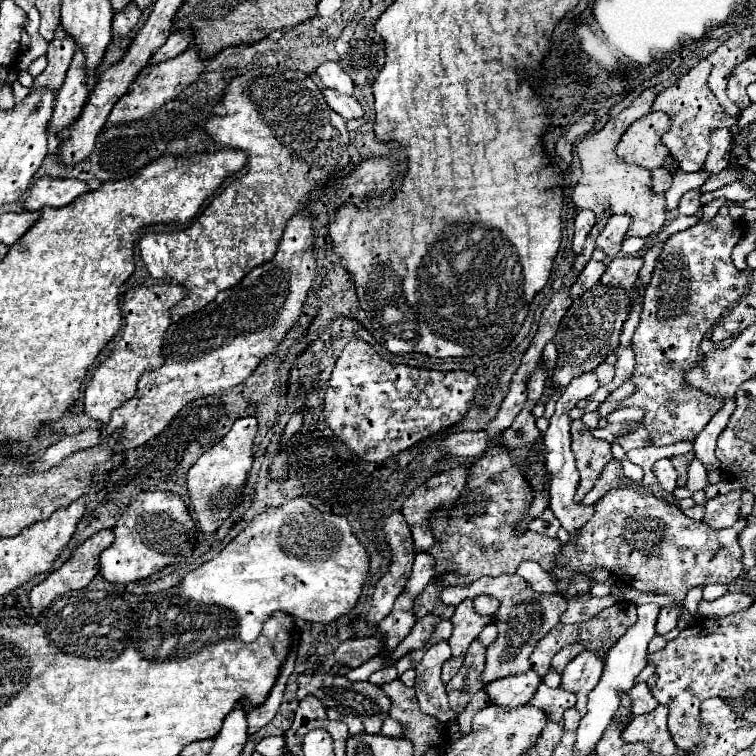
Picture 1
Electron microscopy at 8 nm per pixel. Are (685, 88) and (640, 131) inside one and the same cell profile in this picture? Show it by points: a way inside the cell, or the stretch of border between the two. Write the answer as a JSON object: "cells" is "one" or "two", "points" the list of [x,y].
{"cells":"two","points":[[652,111],[665,112],[671,119],[671,127],[661,138],[661,142],[669,149],[670,155]]}

